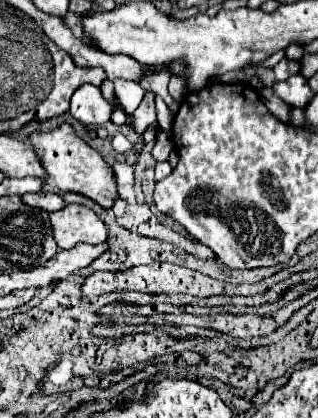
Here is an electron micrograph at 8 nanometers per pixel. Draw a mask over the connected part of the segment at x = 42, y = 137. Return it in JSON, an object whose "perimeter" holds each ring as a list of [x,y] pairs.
{"perimeter":[[[63,124],[61,128],[55,128],[45,134],[33,134],[29,140],[47,170],[49,182],[53,182],[61,192],[83,194],[97,202],[101,208],[111,208],[115,204],[119,194],[113,168],[101,158],[97,150],[85,144],[69,124]]]}

